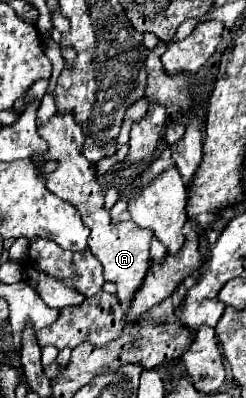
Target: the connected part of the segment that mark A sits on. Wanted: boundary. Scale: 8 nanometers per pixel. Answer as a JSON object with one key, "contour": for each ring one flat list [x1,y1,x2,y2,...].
{"contour":[[56,113,50,117,44,125,38,125,38,131,42,139,48,143,48,153,36,161,36,167,40,169,48,159,58,159,58,169,50,175,48,179,48,189,58,195,60,199,74,203,74,207,80,211,84,225,90,229,88,237,88,247,96,255,96,259,104,267,104,279,114,281,118,285,118,299,124,311,128,313,128,307,132,305,132,295,140,289,140,283,144,281,144,275,148,273,148,267,152,265,150,259,150,241,152,241,152,231,136,227,132,221,124,223,112,223,110,211,104,207,104,189,100,185,100,177,96,173,96,165,92,165,84,155,82,155,82,145,84,145,84,133,80,131,80,125,74,123,72,115,62,115]]}

